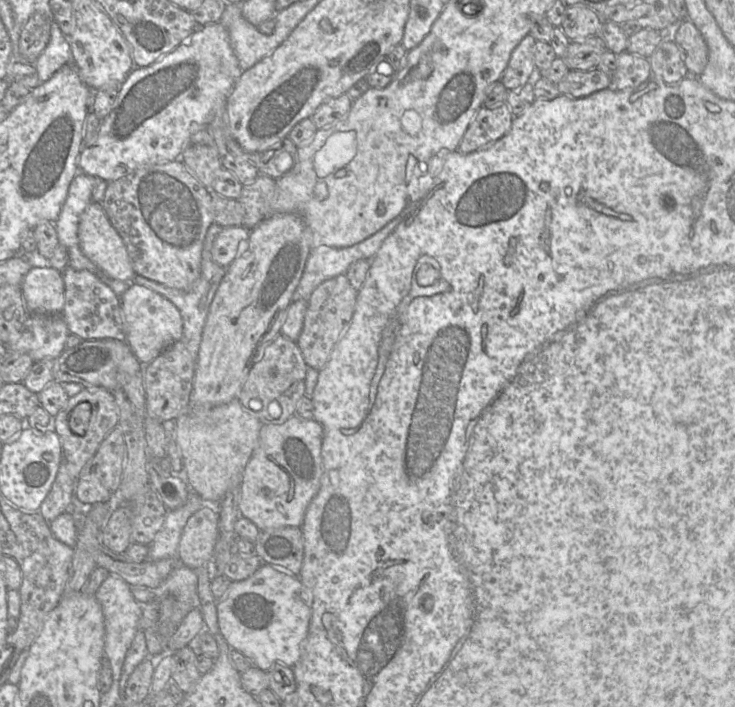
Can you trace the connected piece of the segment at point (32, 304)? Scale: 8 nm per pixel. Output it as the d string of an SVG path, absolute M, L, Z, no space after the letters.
M50 265L31 267L24 276L20 289L31 313L62 314L65 287L61 271Z

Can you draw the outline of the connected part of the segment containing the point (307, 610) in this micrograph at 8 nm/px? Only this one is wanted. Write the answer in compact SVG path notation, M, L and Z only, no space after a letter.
M262 564L249 578L233 581L226 593L216 602L219 630L231 649L244 654L263 671L276 664L293 667L301 656L312 618L309 592L296 576L280 566Z

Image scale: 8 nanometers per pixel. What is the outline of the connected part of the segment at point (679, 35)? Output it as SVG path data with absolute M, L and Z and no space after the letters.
M682 21L676 31L674 42L684 53L689 75L699 77L708 60L708 46L701 32L691 21Z

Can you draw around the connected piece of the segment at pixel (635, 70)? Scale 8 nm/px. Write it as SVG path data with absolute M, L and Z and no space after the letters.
M623 52L616 54L616 68L611 75L611 87L618 91L634 88L651 76L651 66L647 58Z

